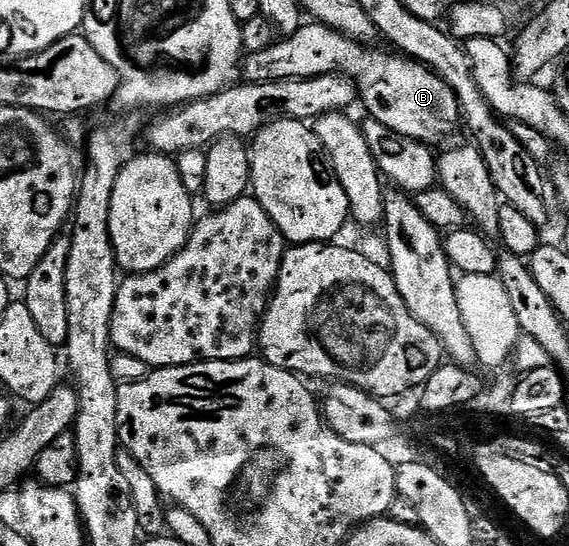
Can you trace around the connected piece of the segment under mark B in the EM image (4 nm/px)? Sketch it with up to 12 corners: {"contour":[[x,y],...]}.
{"contour":[[318,23],[242,60],[249,83],[341,74],[430,147],[463,121],[425,64]]}

